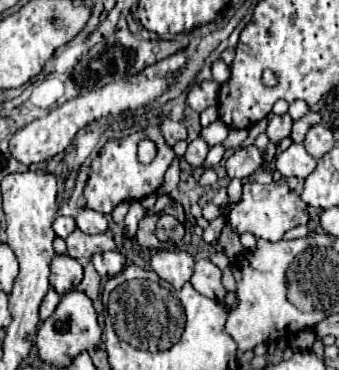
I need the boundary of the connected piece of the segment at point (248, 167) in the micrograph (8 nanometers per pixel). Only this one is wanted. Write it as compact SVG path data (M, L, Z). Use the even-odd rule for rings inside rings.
M256 146L234 150L226 160L226 172L230 178L246 180L262 162L262 152Z

